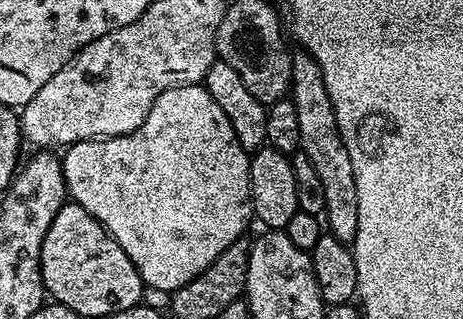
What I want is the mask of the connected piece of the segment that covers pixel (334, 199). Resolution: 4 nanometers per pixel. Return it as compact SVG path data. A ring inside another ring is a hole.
M306 52L298 53L291 54L289 97L297 108L297 121L301 127L299 150L309 156L309 161L313 163L313 169L321 180L321 188L325 188L323 214L326 229L335 238L351 244L357 236L357 180L353 176L353 160L349 160L345 140L341 140L337 116L333 112L333 100L329 100L329 91L325 88L319 63Z

